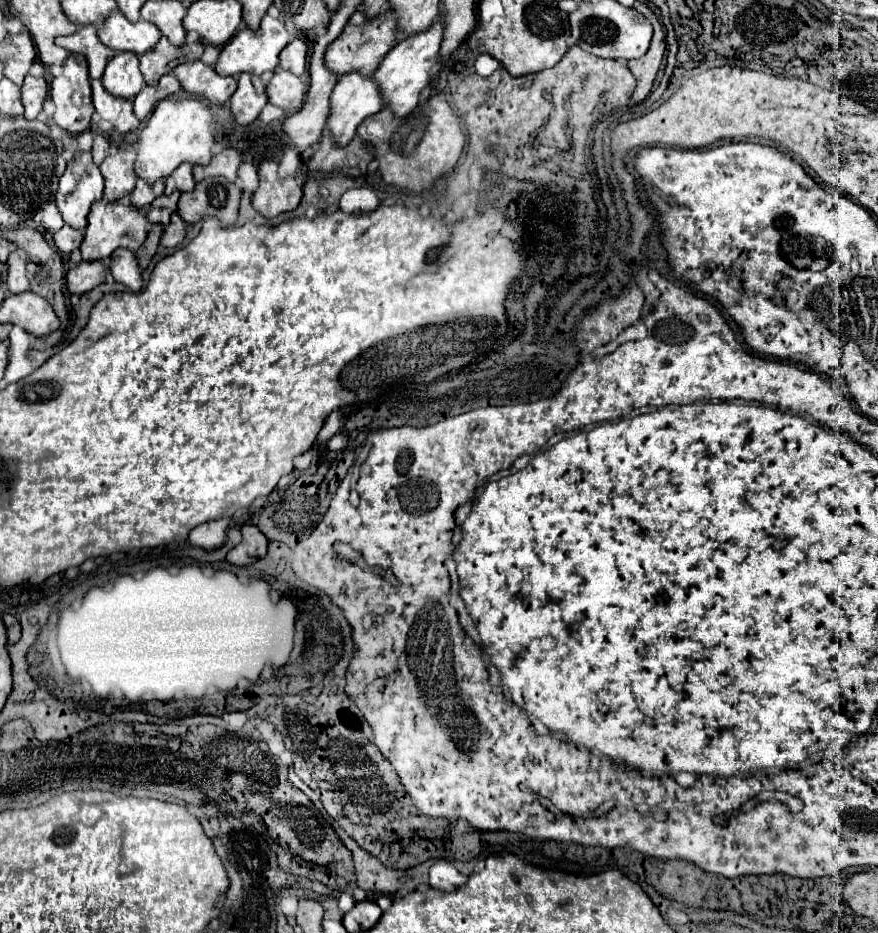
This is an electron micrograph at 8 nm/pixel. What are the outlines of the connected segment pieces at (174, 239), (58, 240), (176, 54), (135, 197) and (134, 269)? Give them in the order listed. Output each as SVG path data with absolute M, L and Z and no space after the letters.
M173 214L173 216L171 216L171 222L165 226L161 244L167 246L167 248L175 248L175 246L179 246L183 240L185 240L185 222L181 220L179 214Z
M65 224L65 226L53 236L53 240L55 240L55 246L57 246L61 252L69 254L69 252L73 252L73 250L77 250L77 248L81 246L83 234L81 234L79 230L75 230L75 228L71 228L71 226Z
M165 36L159 40L151 52L141 54L141 74L145 78L145 84L157 84L159 78L171 68L175 68L181 62L187 60L199 60L203 54L201 42L195 44L183 44L183 46L173 46Z
M139 178L135 190L131 192L131 204L137 208L149 206L157 196L161 196L165 190L165 180L157 180L155 184L147 184L147 180Z
M119 248L111 254L111 274L117 282L125 284L129 290L139 292L143 288L143 278L141 278L141 270L137 266L137 258L131 250L127 248Z

